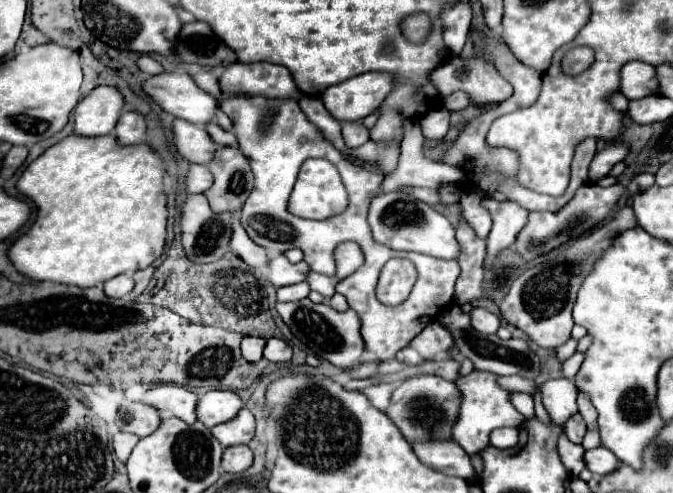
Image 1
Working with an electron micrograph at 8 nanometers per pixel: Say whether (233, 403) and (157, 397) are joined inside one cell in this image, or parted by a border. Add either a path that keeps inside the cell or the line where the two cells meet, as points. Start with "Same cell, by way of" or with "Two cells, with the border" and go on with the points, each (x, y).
Two cells, with the border (196, 421), (195, 410), (197, 407), (197, 402), (200, 398), (200, 394)

